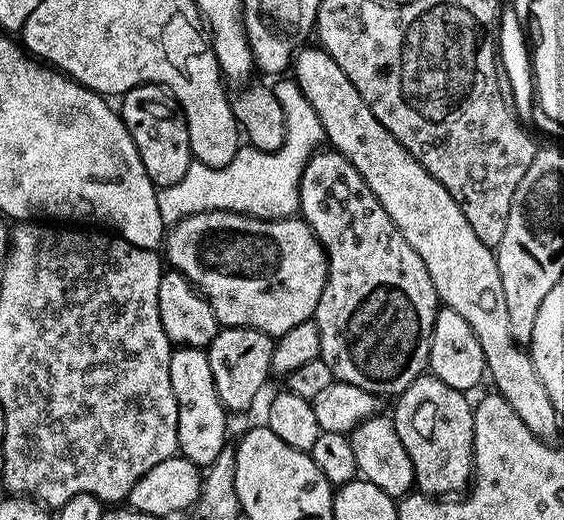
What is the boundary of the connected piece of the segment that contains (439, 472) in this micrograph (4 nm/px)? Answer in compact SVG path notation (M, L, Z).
M423 374L407 386L391 409L393 425L411 458L413 482L418 492L438 498L457 494L473 475L473 409L466 393L447 386L438 376Z

